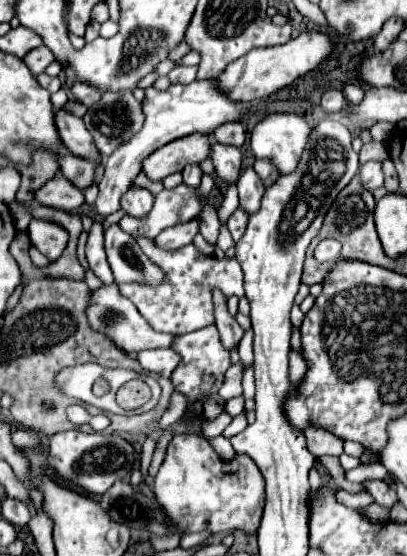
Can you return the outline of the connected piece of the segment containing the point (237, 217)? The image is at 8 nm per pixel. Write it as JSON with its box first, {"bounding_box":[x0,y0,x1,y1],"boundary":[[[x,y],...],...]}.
{"bounding_box":[228,208,248,242],"boundary":[[[240,208],[230,216],[230,220],[228,220],[228,230],[230,230],[234,242],[238,242],[238,240],[242,238],[242,232],[246,230],[246,222],[248,222],[246,212],[242,212]]]}

